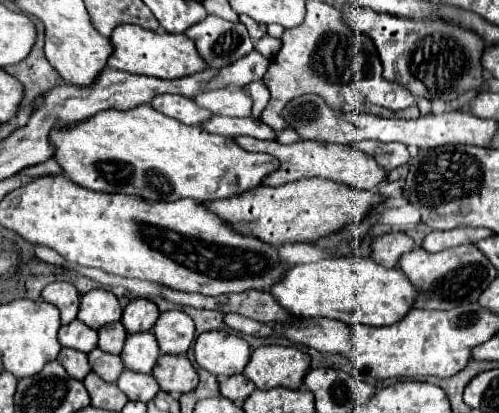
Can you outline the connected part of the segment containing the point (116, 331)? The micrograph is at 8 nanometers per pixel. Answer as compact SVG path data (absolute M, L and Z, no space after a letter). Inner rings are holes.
M119 321L113 325L101 327L97 333L99 333L99 345L97 345L99 349L103 349L107 353L115 353L115 355L121 353L121 345L125 343L127 331L123 329L123 325Z

